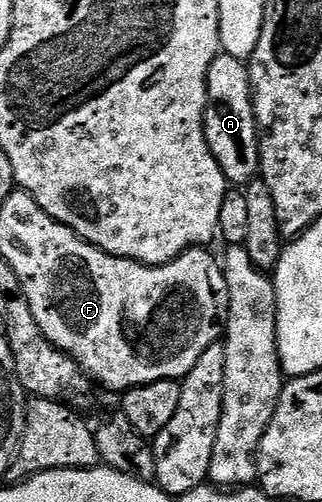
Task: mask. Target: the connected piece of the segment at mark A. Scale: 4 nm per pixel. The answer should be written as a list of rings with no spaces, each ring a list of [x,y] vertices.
[[[221,51],[212,63],[208,72],[208,106],[204,112],[204,134],[206,143],[222,167],[225,179],[233,186],[244,187],[260,171],[260,128],[256,126],[256,116],[252,106],[252,84],[248,78],[247,64],[241,58],[232,57]]]

